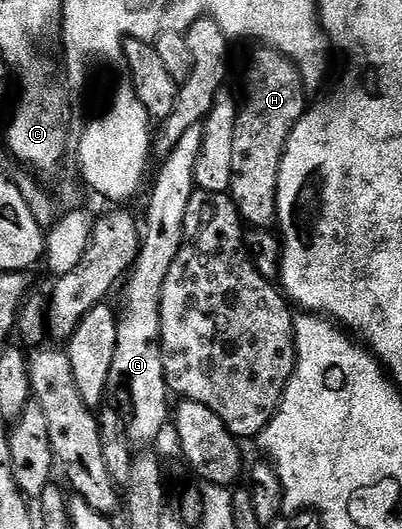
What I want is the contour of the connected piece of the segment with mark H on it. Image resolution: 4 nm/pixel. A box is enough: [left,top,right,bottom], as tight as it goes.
[230,47,309,230]

